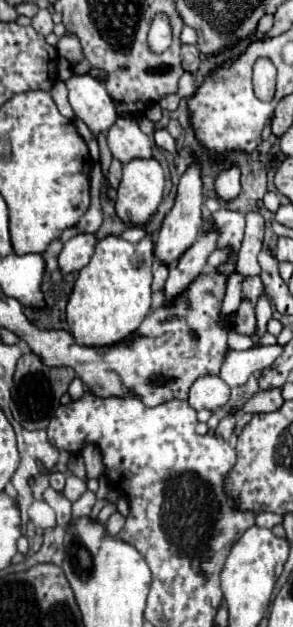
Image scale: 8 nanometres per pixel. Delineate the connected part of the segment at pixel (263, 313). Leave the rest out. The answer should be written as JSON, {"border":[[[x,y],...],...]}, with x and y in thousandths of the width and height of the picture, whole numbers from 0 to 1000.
{"border":[[[894,472],[874,485],[874,507],[881,507],[881,536],[908,533],[908,517],[928,507],[928,485],[908,472]]]}

